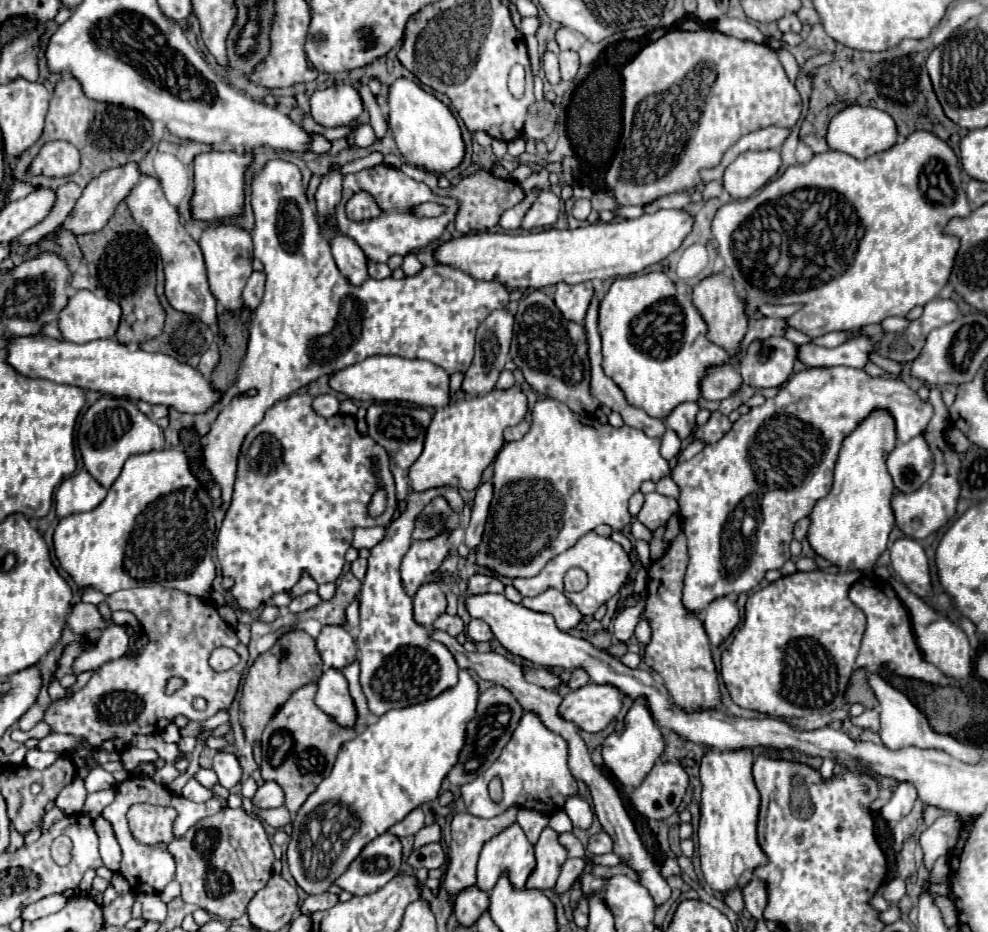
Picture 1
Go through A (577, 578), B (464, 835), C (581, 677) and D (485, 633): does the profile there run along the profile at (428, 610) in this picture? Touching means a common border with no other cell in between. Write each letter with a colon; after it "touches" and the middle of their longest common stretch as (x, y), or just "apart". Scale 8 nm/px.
A: apart
B: apart
C: apart
D: apart

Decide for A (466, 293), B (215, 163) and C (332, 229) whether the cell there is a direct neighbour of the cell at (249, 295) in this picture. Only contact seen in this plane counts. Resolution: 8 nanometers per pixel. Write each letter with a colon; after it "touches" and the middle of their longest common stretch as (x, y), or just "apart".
A: touches (263, 290)
B: apart
C: apart

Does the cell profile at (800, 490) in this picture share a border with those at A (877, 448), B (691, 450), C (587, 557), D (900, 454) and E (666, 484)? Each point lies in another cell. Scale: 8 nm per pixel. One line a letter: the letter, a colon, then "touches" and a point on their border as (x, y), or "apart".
A: touches (842, 441)
B: touches (693, 456)
C: apart
D: touches (910, 439)
E: touches (676, 484)

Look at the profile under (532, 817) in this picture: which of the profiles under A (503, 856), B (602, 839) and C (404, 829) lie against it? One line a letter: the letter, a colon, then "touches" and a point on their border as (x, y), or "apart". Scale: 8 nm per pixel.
A: touches (524, 832)
B: apart
C: apart

